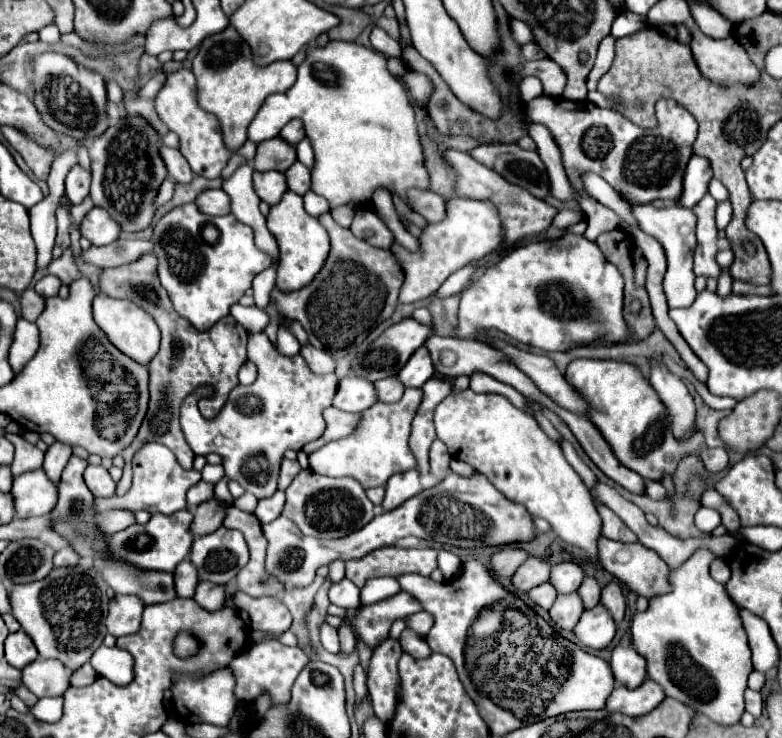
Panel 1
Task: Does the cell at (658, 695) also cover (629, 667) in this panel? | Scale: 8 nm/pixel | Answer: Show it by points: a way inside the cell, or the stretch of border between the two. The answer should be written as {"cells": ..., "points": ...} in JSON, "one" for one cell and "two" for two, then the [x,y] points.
{"cells":"two","points":[[615,684],[621,683],[626,687],[636,688],[639,687],[647,678]]}

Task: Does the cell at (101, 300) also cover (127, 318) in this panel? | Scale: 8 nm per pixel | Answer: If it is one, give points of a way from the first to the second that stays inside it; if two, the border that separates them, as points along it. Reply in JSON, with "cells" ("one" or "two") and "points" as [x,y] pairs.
{"cells":"one","points":[[112,311]]}

